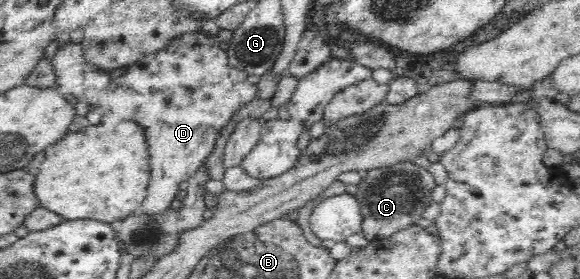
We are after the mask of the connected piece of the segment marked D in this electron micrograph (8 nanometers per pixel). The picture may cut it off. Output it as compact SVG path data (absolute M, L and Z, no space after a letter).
M202 30L181 34L173 38L157 53L150 53L134 65L125 69L111 69L109 73L94 69L86 62L82 44L67 41L59 46L52 65L55 71L59 92L68 99L81 99L89 110L101 114L102 123L133 123L145 131L150 155L150 178L144 203L135 215L163 215L169 213L170 203L180 191L179 185L197 173L213 153L221 131L227 127L231 117L241 107L246 107L257 95L259 76L247 74L228 63L227 52L219 46L217 36L209 36Z

